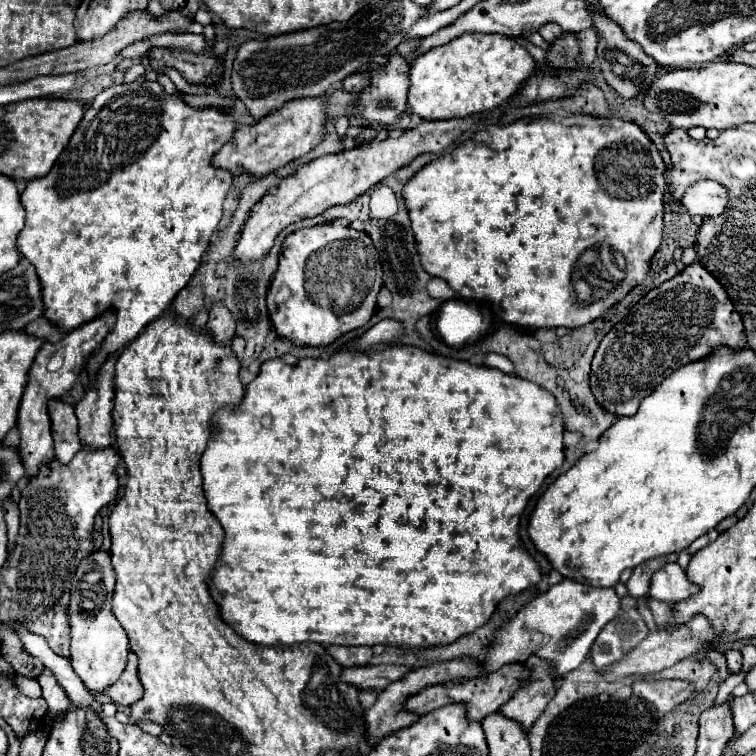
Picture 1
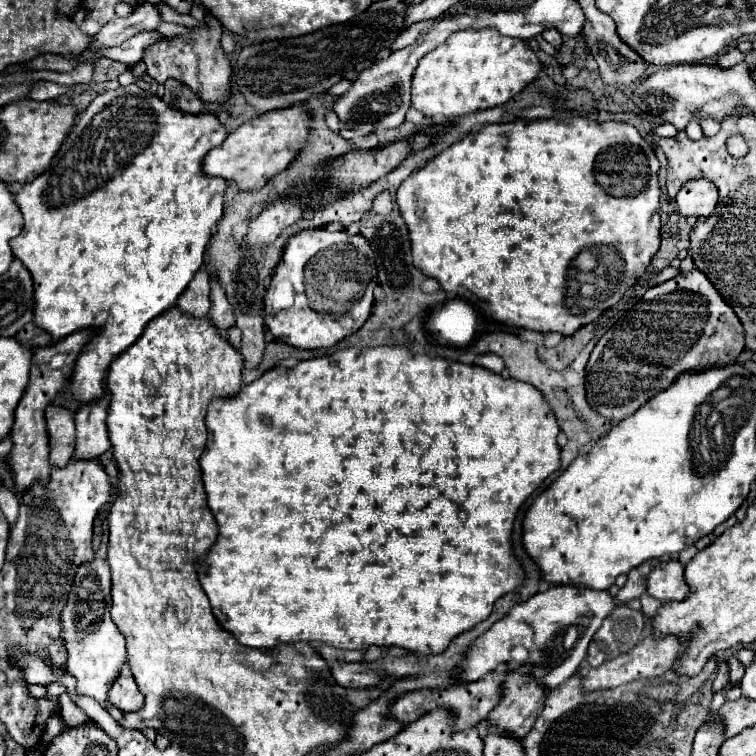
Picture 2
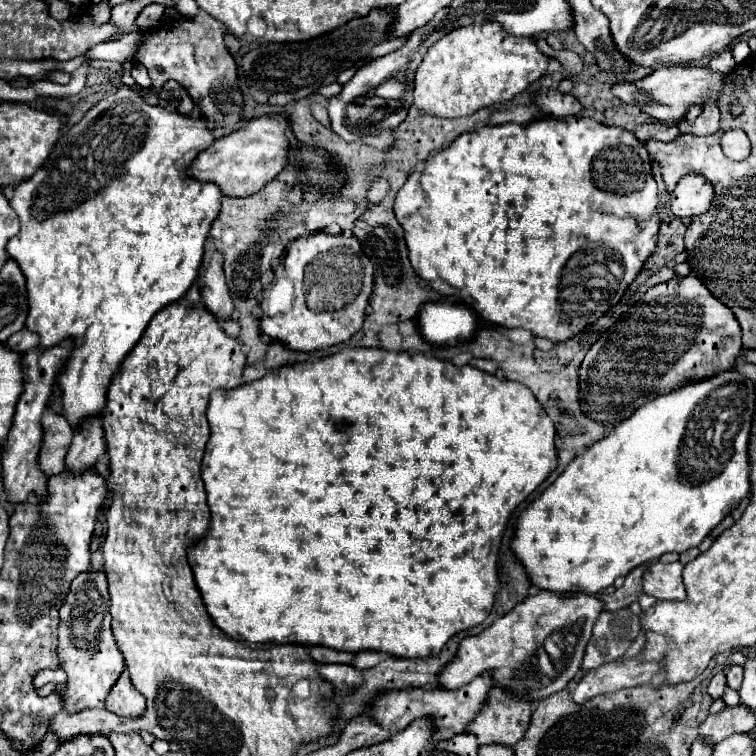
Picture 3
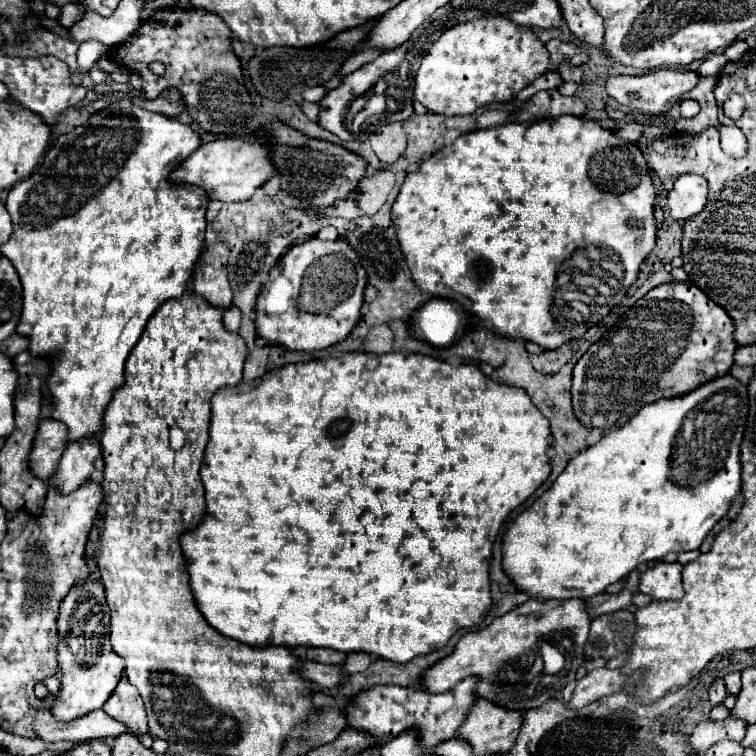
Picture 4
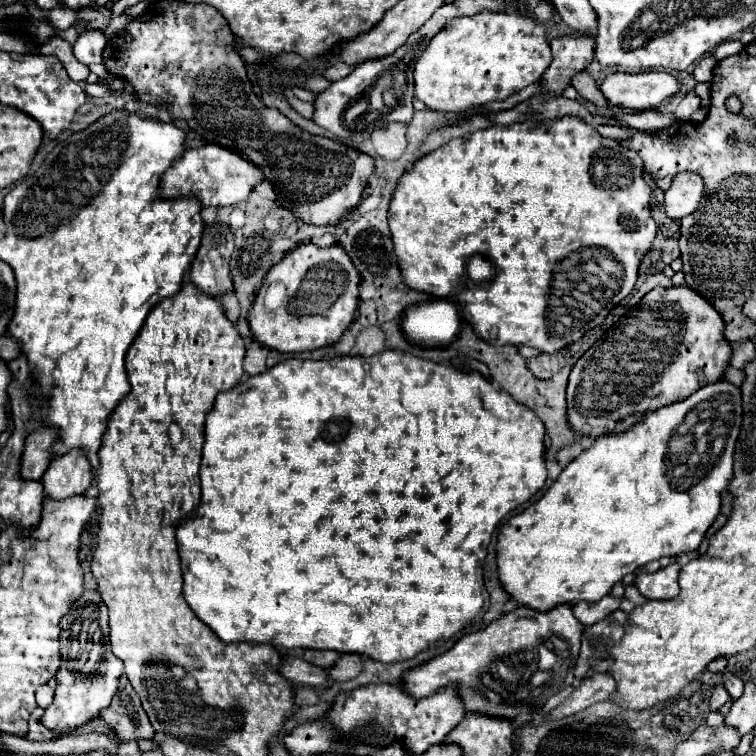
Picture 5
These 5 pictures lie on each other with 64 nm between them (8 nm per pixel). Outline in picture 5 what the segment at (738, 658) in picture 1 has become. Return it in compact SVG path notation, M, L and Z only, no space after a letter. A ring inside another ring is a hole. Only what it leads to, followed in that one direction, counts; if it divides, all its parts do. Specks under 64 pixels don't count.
M730 676L730 678L726 678L724 688L730 692L732 700L736 700L736 698L738 698L738 696L744 692L744 682L742 682L738 676Z

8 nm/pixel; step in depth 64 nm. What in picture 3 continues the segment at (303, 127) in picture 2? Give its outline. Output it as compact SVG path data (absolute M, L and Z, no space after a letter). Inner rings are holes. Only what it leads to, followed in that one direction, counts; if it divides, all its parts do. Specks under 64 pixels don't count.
M262 116L250 120L244 128L224 138L218 138L210 148L202 150L192 160L186 174L198 182L216 184L224 196L234 196L234 198L252 196L268 182L272 182L276 174L286 166L290 138L292 138L290 122L282 116Z

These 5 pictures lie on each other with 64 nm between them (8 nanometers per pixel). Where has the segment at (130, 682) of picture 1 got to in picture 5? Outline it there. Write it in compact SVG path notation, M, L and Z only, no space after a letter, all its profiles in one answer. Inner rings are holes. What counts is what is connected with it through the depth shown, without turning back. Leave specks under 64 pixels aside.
M124 682L122 690L116 692L112 698L112 704L108 706L108 712L104 712L102 720L114 730L116 738L120 742L124 740L152 740L154 730L150 726L150 720L140 704L140 698L136 696L134 688Z

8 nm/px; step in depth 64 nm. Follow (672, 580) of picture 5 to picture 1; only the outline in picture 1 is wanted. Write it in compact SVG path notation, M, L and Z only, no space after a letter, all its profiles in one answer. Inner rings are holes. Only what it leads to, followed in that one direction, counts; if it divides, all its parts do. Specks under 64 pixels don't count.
M668 562L660 570L654 572L650 580L648 596L662 600L666 604L674 604L674 602L694 596L696 592L698 588L696 584L690 584L690 580L686 578L686 572L676 562Z

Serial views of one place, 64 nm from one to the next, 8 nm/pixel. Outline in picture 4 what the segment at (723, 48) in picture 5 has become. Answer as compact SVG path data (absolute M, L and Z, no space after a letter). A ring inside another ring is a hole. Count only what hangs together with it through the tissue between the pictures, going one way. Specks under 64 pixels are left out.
M736 40L732 46L728 46L728 48L724 48L724 56L728 58L728 60L740 60L742 56L744 56L744 52L748 50L748 44L744 42L744 40Z

